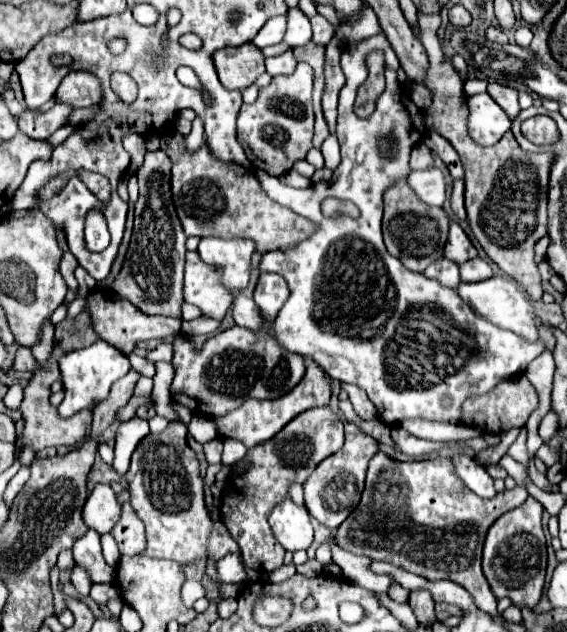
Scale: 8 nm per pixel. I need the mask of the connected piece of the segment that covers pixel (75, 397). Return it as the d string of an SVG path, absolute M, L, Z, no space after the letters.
M97 341L91 347L77 349L77 351L63 355L59 359L59 369L61 369L65 399L59 405L57 413L59 413L59 417L65 419L81 409L89 409L91 405L99 403L101 399L105 399L109 395L111 385L117 381L117 377L123 377L131 369L131 365L129 365L129 359L121 351L117 351L115 347L111 347L105 341Z

